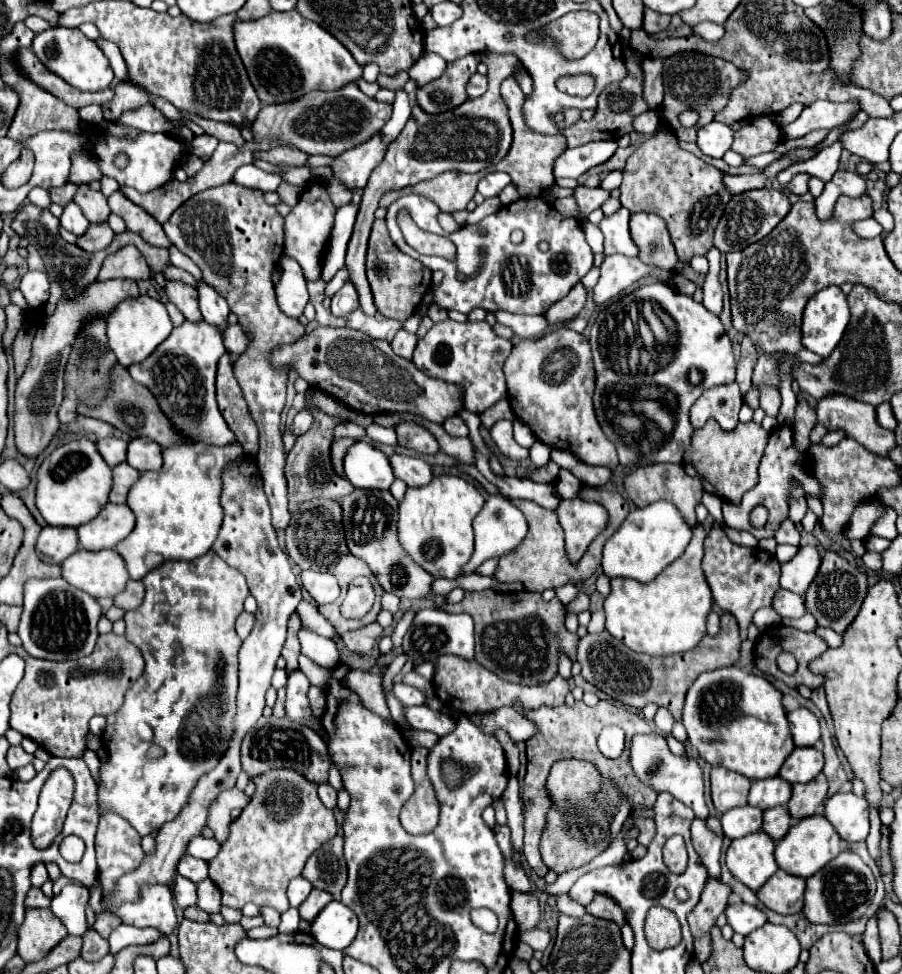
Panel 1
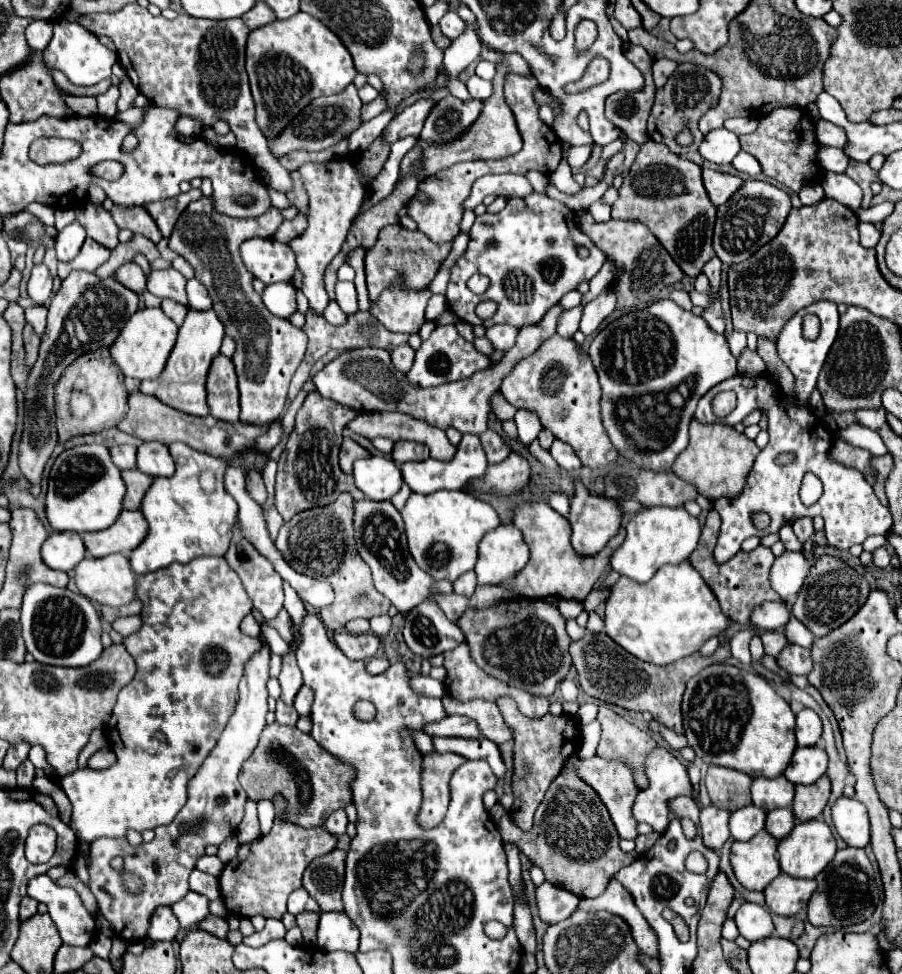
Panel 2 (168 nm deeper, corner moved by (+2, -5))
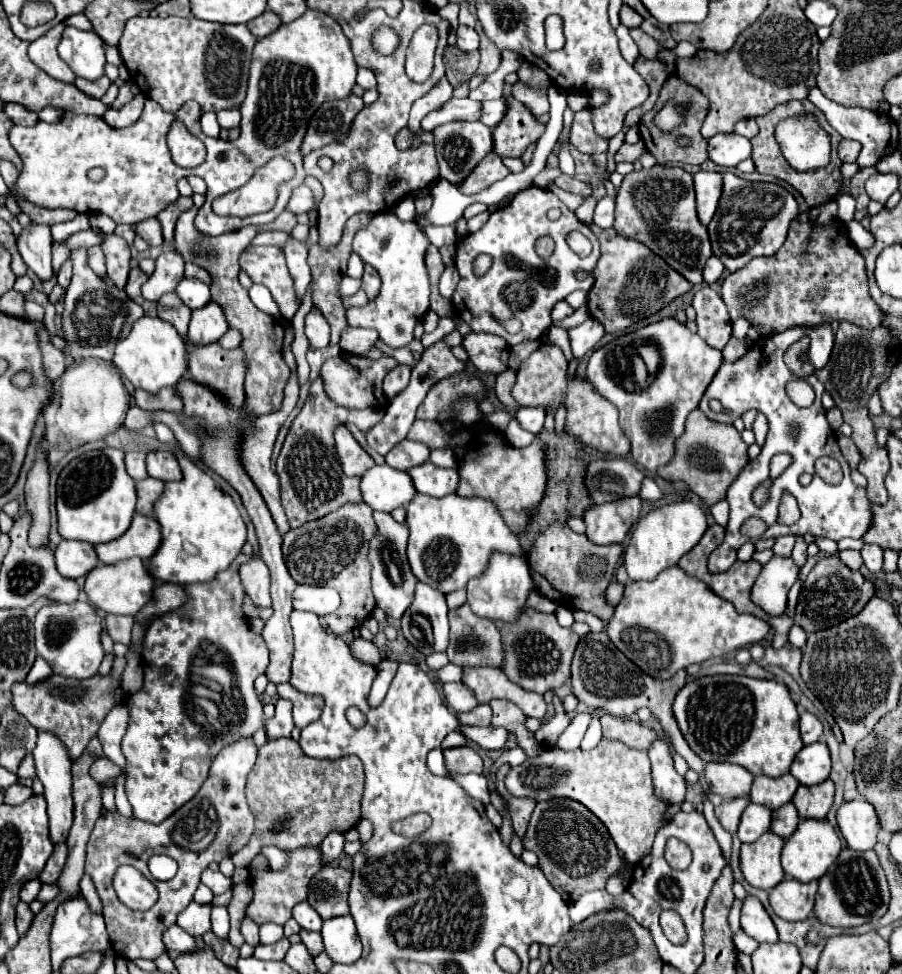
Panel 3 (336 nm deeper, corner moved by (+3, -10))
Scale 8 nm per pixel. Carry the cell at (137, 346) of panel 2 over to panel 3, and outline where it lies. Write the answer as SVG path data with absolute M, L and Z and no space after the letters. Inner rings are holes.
M143 316L133 324L131 332L117 342L113 364L135 388L155 394L161 388L175 386L187 372L185 342L171 324L163 322L161 318Z

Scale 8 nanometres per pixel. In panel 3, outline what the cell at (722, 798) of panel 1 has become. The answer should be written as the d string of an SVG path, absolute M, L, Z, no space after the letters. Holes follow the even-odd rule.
M707 762L703 776L711 792L723 798L737 798L749 794L753 784L753 776L743 766L727 762Z

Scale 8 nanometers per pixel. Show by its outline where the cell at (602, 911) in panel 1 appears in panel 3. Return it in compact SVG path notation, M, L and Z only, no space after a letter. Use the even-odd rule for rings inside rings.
M567 798L547 800L535 806L523 846L537 854L545 878L559 890L567 904L573 904L585 892L605 888L607 878L625 864L601 820L579 802Z

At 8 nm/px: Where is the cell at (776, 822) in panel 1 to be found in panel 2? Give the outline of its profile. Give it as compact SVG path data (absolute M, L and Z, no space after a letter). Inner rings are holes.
M790 807L774 809L766 817L766 831L778 841L784 839L792 831L792 827L794 827L794 813Z

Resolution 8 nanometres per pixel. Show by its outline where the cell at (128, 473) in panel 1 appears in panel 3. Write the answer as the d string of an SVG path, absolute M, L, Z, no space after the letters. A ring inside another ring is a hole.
M145 478L137 482L137 512L145 516L153 516L153 504L163 494L165 482L157 478Z

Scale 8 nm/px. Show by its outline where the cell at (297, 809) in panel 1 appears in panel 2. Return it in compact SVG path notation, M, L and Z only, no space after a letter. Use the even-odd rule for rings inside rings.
M282 795L274 797L276 807L276 819L268 835L262 835L256 841L244 843L236 857L224 865L220 881L222 901L226 909L236 917L252 917L252 915L264 915L272 919L282 919L286 913L286 899L288 895L302 887L302 873L310 865L314 857L330 853L338 837L332 833L326 833L326 829L302 829L300 825L294 825L292 821L286 821L286 799Z

